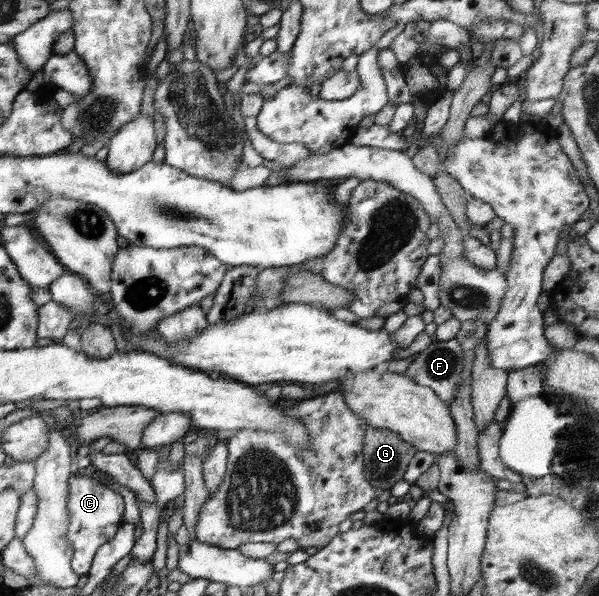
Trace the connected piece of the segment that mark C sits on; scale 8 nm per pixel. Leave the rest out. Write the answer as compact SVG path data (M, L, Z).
M76 473L69 478L68 488L69 528L66 537L74 548L72 569L84 577L91 568L99 546L109 542L123 524L124 502L121 494L111 490L103 482Z

